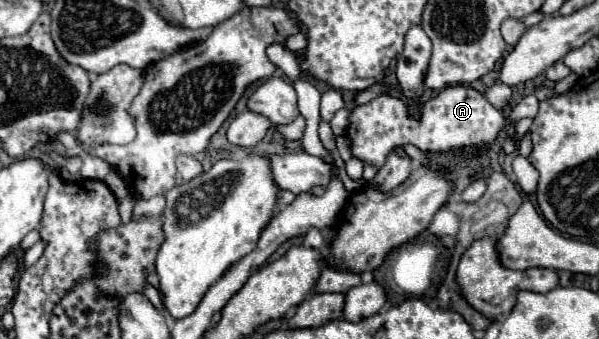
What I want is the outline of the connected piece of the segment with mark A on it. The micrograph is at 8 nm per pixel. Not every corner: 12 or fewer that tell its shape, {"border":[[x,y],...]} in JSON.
{"border":[[446,87],[418,121],[382,93],[352,111],[354,157],[382,167],[422,151],[488,145],[504,115],[472,87]]}

